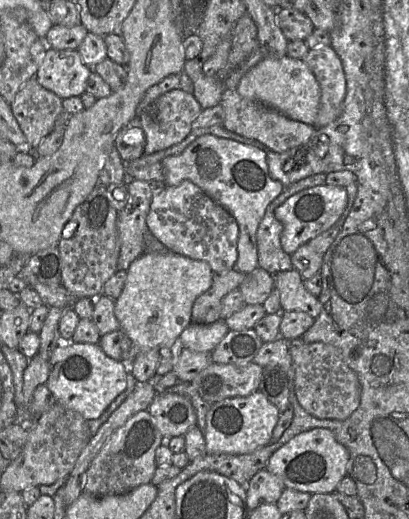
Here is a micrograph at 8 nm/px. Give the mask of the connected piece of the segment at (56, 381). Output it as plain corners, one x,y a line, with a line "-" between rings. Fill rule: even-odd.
65,341
55,348
49,362
50,374
45,384
53,393
56,402
78,412
86,420
98,419
126,388
129,364
124,364
107,356
99,344

